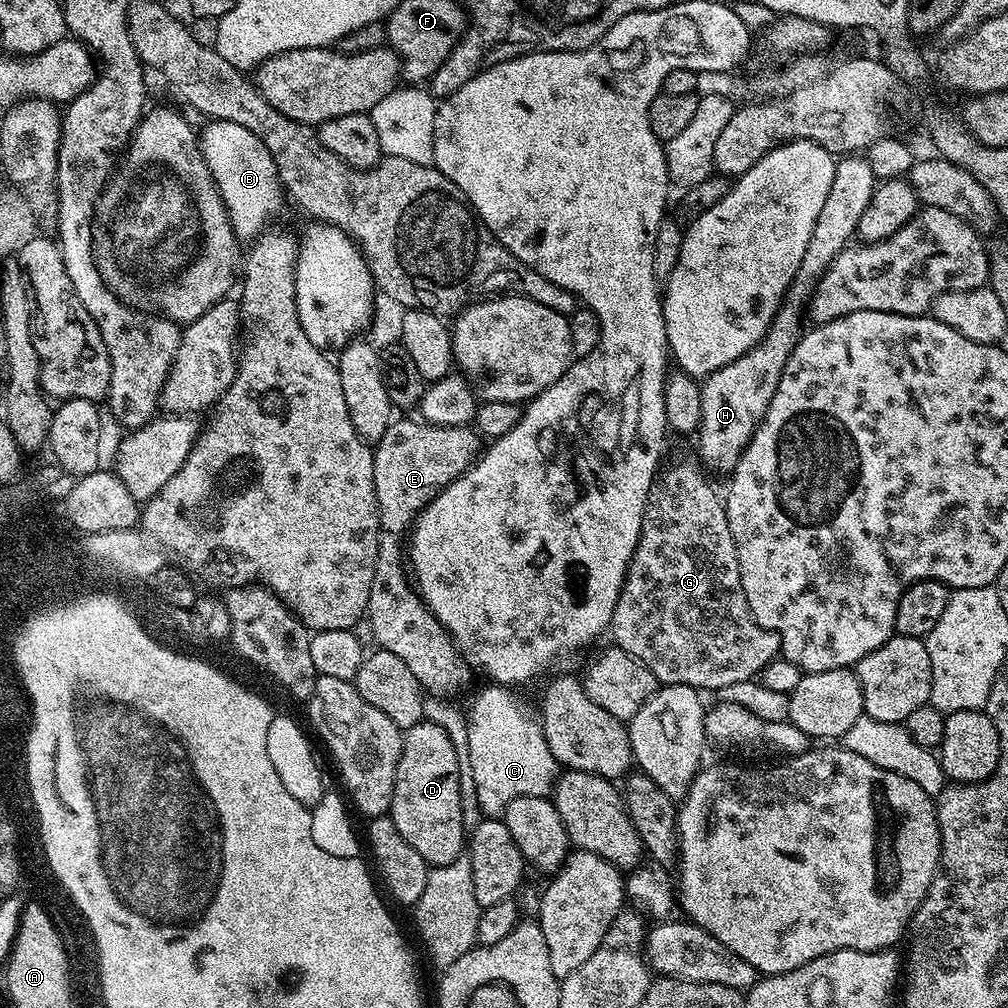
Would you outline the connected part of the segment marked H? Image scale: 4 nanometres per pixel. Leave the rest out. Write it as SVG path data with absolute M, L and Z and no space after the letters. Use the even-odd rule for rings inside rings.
M848 154L837 159L834 182L830 185L830 194L826 194L826 202L818 214L818 222L814 222L814 234L810 234L810 243L802 257L802 266L798 266L798 274L770 322L768 333L759 344L742 354L742 358L703 377L700 384L702 414L698 437L700 436L699 459L705 469L713 468L716 472L730 474L738 466L750 438L756 433L756 427L770 406L770 398L774 398L774 390L778 390L778 378L782 378L782 370L801 338L800 323L805 323L806 305L812 291L830 262L834 262L840 251L853 243L858 218L862 218L877 183L872 163L863 155Z

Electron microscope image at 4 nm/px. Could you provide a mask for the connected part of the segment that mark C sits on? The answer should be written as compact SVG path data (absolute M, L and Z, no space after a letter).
M489 683L472 700L472 709L468 708L466 715L469 728L469 758L474 774L477 790L478 806L481 817L503 817L506 806L514 798L523 796L548 796L556 787L558 765L554 754L550 754L550 746L546 742L544 732L540 728L539 719L534 718L511 696L507 687Z

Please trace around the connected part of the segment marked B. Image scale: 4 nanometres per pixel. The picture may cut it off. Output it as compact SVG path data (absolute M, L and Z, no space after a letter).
M208 120L203 132L199 133L200 153L204 155L204 161L208 164L210 174L222 194L224 204L228 207L228 216L232 220L232 228L237 237L255 238L265 231L266 225L280 212L280 207L286 201L286 193L281 185L280 177L276 175L274 158L270 158L270 150L266 150L264 143L246 126L238 126L238 122L226 122L225 120Z

